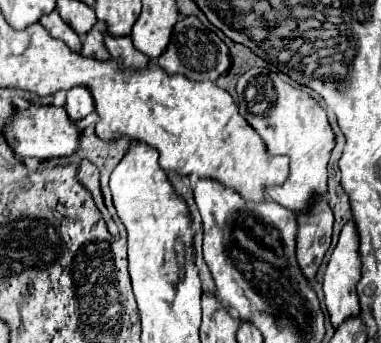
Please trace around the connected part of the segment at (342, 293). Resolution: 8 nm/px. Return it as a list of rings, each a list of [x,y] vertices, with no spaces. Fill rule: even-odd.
[[[350,220],[342,232],[340,232],[340,240],[330,256],[326,274],[324,274],[324,296],[326,296],[326,308],[330,312],[330,320],[334,326],[338,326],[342,320],[346,320],[348,316],[354,316],[360,312],[360,300],[358,300],[358,292],[356,292],[356,284],[362,278],[362,258],[360,258],[360,236],[356,232],[356,224],[354,220]]]

